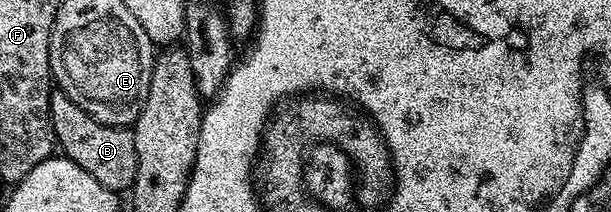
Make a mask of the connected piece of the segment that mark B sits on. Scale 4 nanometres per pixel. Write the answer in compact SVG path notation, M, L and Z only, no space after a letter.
M60 91L52 92L50 121L55 140L64 156L80 165L81 169L93 177L93 181L116 193L126 192L132 187L137 177L137 145L135 132L131 127L101 125Z

